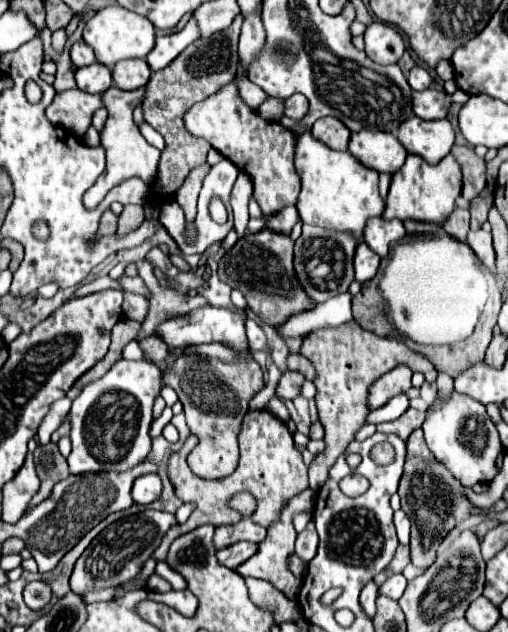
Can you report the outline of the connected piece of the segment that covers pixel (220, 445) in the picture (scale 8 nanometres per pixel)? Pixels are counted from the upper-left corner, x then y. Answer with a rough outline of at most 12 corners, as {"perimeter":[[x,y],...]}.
{"perimeter":[[248,351],[234,363],[180,355],[164,375],[200,445],[204,479],[238,465],[248,401],[264,387]]}

